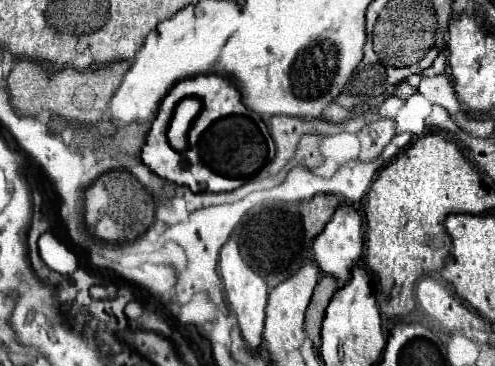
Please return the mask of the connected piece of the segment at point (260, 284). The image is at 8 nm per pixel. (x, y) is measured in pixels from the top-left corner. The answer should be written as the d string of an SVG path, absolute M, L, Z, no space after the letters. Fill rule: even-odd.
M228 240L226 246L220 250L220 260L222 260L222 282L224 282L224 292L226 292L226 302L228 308L236 314L240 334L248 346L248 350L256 350L262 344L262 328L264 328L264 308L268 300L268 286L266 282L242 260L238 252L238 244L234 240Z

